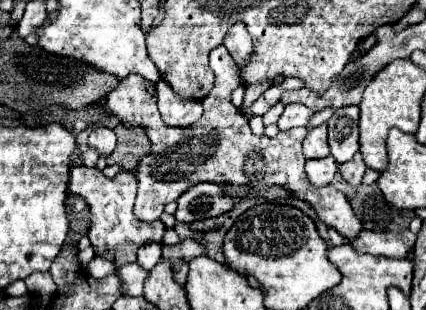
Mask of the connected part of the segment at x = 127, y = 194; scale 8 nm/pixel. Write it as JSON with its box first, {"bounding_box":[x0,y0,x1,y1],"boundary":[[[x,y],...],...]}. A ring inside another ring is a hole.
{"bounding_box":[68,166,166,268],"boundary":[[[74,166],[70,170],[70,184],[68,190],[82,196],[88,206],[90,206],[90,220],[92,226],[88,230],[88,238],[92,242],[92,246],[96,246],[96,254],[110,260],[116,268],[126,264],[126,262],[134,262],[136,260],[136,250],[150,242],[160,244],[162,236],[166,232],[164,222],[156,220],[152,224],[140,222],[132,212],[137,196],[138,180],[134,172],[120,172],[114,178],[106,178],[98,168],[88,168],[88,166]]]}

